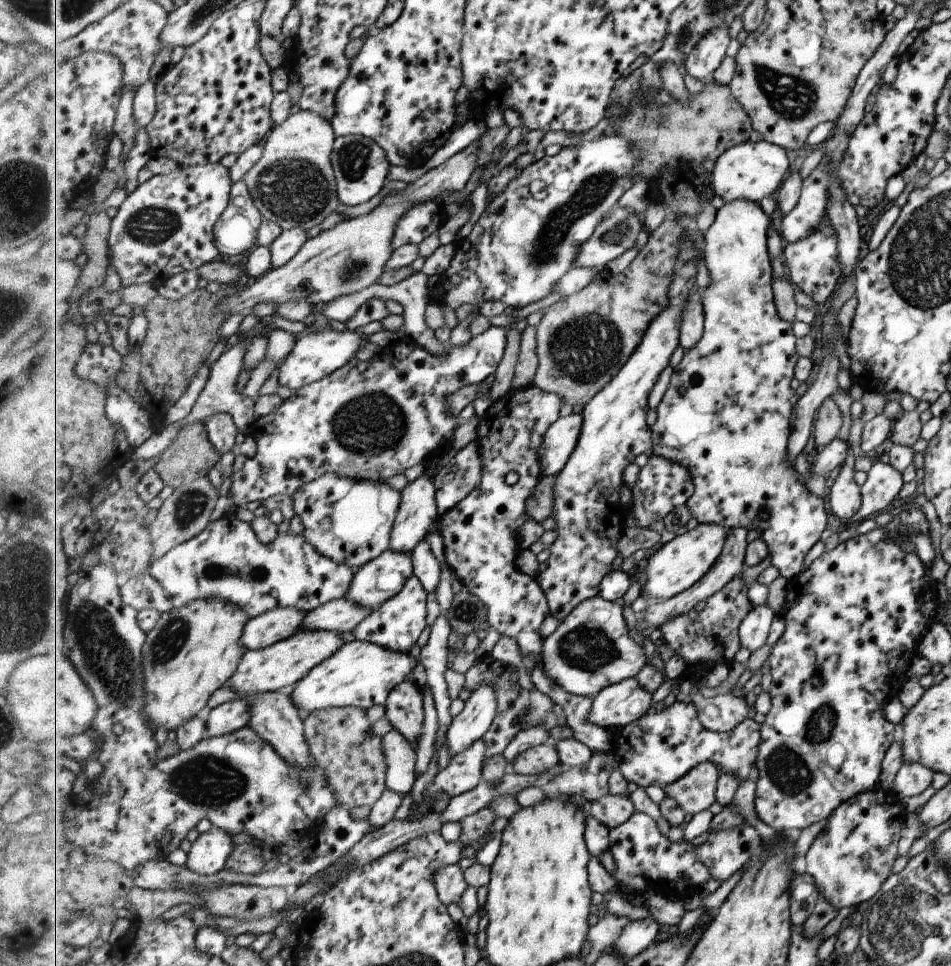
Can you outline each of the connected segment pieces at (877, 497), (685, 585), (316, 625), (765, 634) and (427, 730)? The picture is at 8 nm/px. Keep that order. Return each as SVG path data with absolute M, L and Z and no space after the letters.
M880 461L873 462L867 470L867 479L860 489L860 508L856 515L853 515L848 524L855 525L863 521L865 516L875 514L883 510L902 488L900 472L893 469L889 464L882 464Z
M700 525L669 543L659 546L648 555L645 567L646 582L642 588L642 597L663 598L667 601L681 595L696 583L699 583L720 559L726 544L728 530L720 525Z
M345 599L330 601L306 614L301 630L348 632L373 611Z
M769 604L755 606L740 627L740 644L751 653L767 645L773 618L777 614Z
M428 684L423 690L423 712L425 712L425 724L423 724L423 732L418 740L416 747L417 762L415 762L415 772L423 774L427 771L434 744L439 730L438 713L434 695Z

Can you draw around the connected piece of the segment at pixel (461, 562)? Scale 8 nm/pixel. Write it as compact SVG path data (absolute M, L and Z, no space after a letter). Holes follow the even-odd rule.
M537 386L525 388L523 391L511 391L505 400L495 402L493 408L485 416L479 418L477 427L477 442L479 443L480 456L483 464L482 478L478 486L452 510L438 518L438 532L444 540L445 562L472 594L475 594L488 609L488 622L500 635L515 639L521 657L531 656L535 664L530 672L534 687L547 694L557 705L560 705L566 715L567 724L573 730L574 738L583 742L591 751L595 750L604 755L612 752L614 748L614 734L609 729L603 729L588 722L593 705L593 698L572 694L562 688L557 681L548 676L544 666L544 644L547 640L541 636L541 626L545 618L550 616L548 597L537 578L523 574L517 570L515 560L519 552L517 544L517 530L525 524L525 520L531 519L525 506L532 496L533 490L540 484L544 474L540 470L540 457L538 451L542 446L545 434L549 428L560 420L559 412L563 408L564 401L554 393L543 391ZM509 472L518 475L518 481L513 486L507 484Z

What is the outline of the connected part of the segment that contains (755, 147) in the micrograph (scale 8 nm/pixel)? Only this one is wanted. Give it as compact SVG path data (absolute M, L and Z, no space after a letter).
M768 141L745 142L726 151L717 160L712 171L711 189L714 195L721 197L724 203L731 203L740 199L761 202L763 198L772 196L780 188L780 182L786 177L791 166L791 153L781 146Z

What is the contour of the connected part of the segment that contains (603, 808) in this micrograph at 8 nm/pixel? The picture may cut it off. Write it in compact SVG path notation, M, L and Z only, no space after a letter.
M607 793L590 804L589 814L610 829L616 828L637 812L630 796L631 794L613 796L613 794Z

